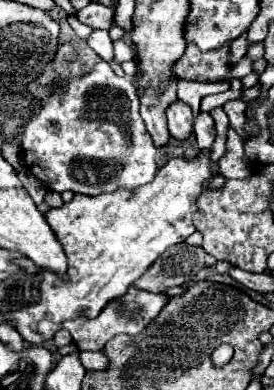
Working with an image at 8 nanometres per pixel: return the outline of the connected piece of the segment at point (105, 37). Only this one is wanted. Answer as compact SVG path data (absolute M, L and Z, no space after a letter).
M95 30L95 32L89 36L87 44L101 56L101 60L105 60L105 62L111 64L111 68L113 68L113 72L115 72L117 76L123 76L123 74L125 74L125 72L121 70L121 66L115 66L115 62L113 62L113 46L111 46L111 38L109 38L109 32L107 32L107 30Z

